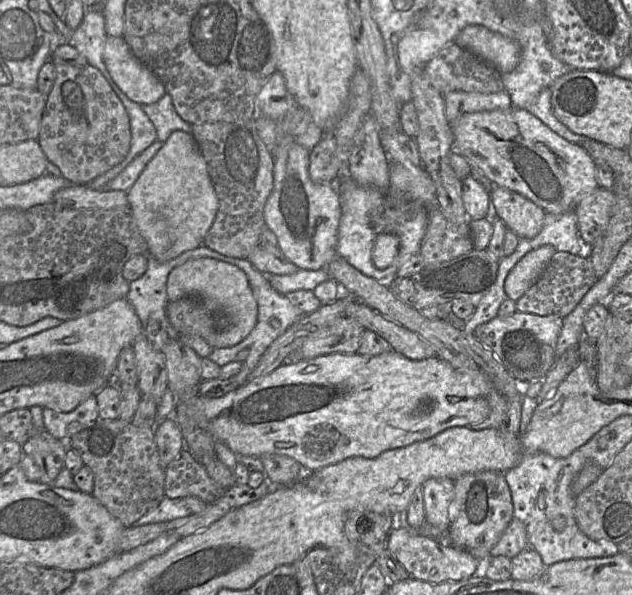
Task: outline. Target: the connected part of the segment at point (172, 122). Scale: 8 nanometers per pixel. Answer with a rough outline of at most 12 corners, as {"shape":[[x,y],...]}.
{"shape":[[169,94],[141,108],[164,143],[175,130],[191,134]]}

